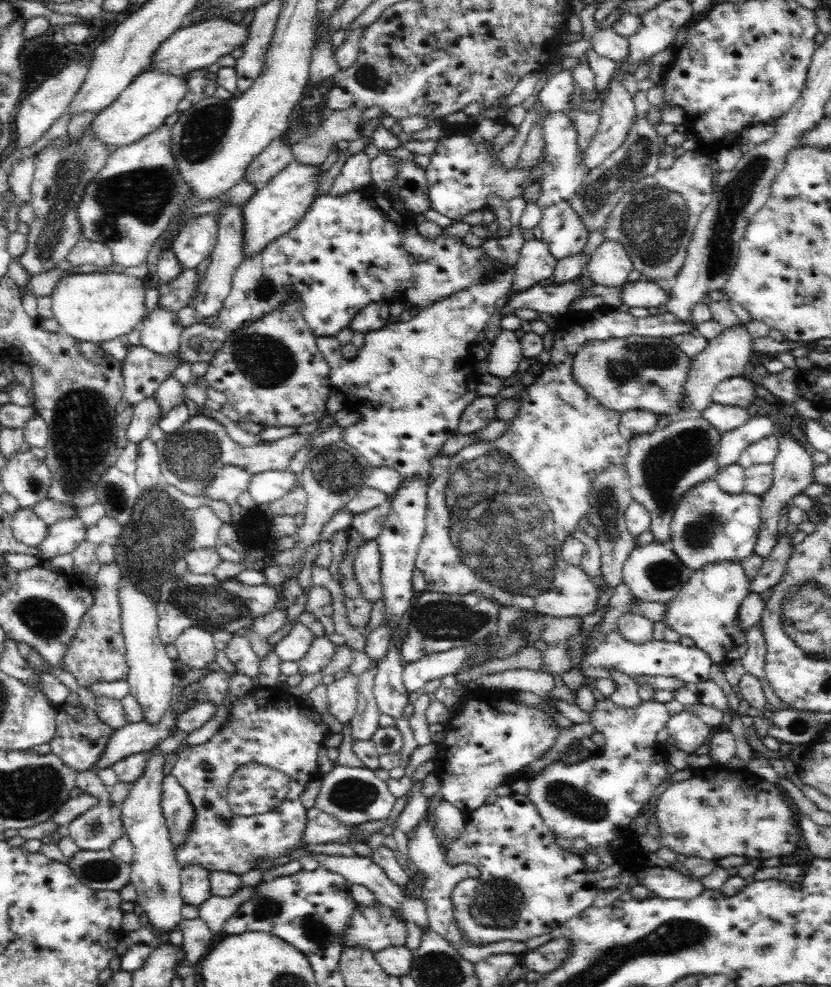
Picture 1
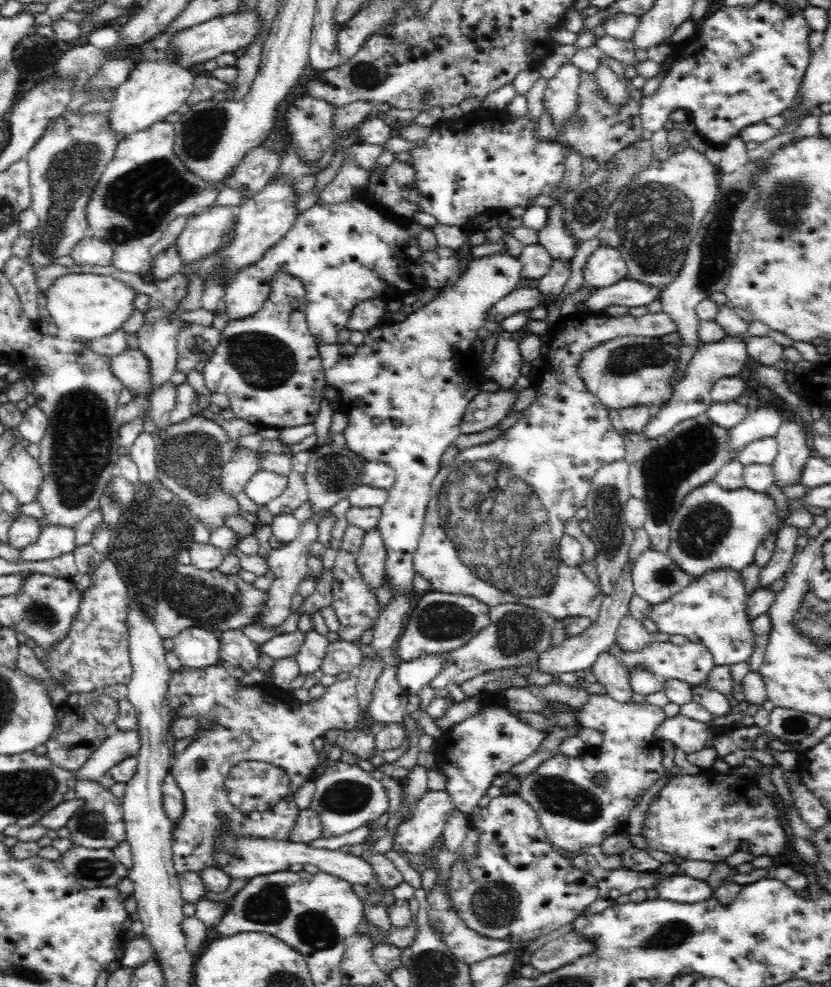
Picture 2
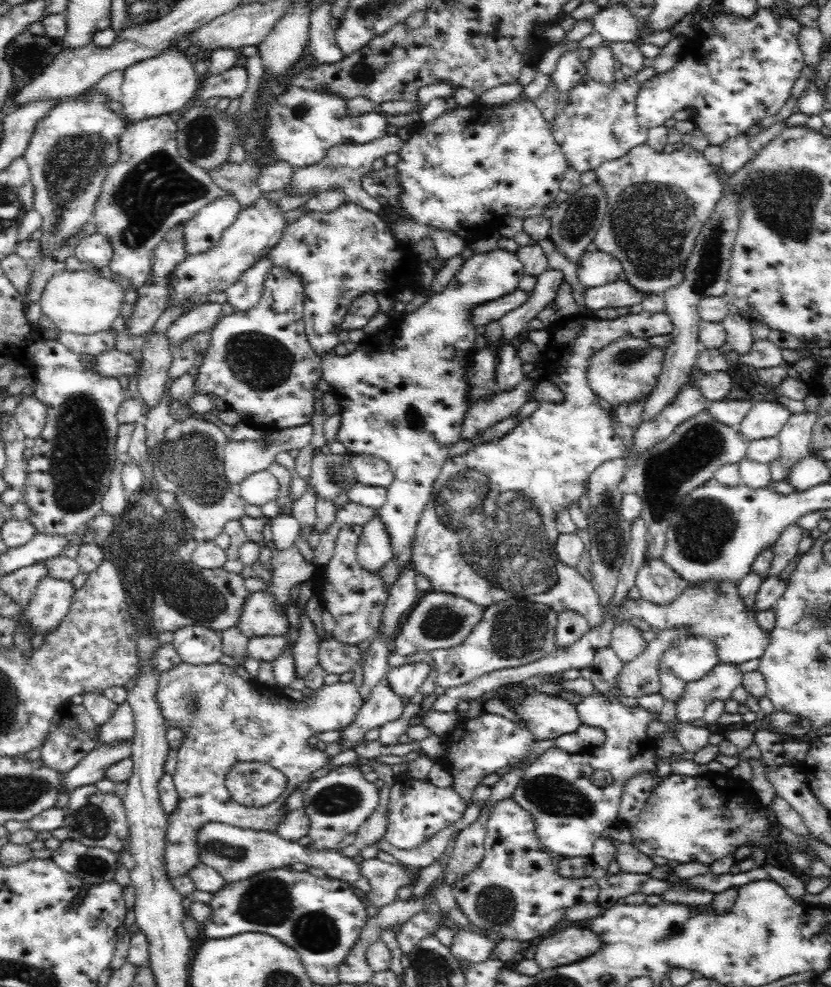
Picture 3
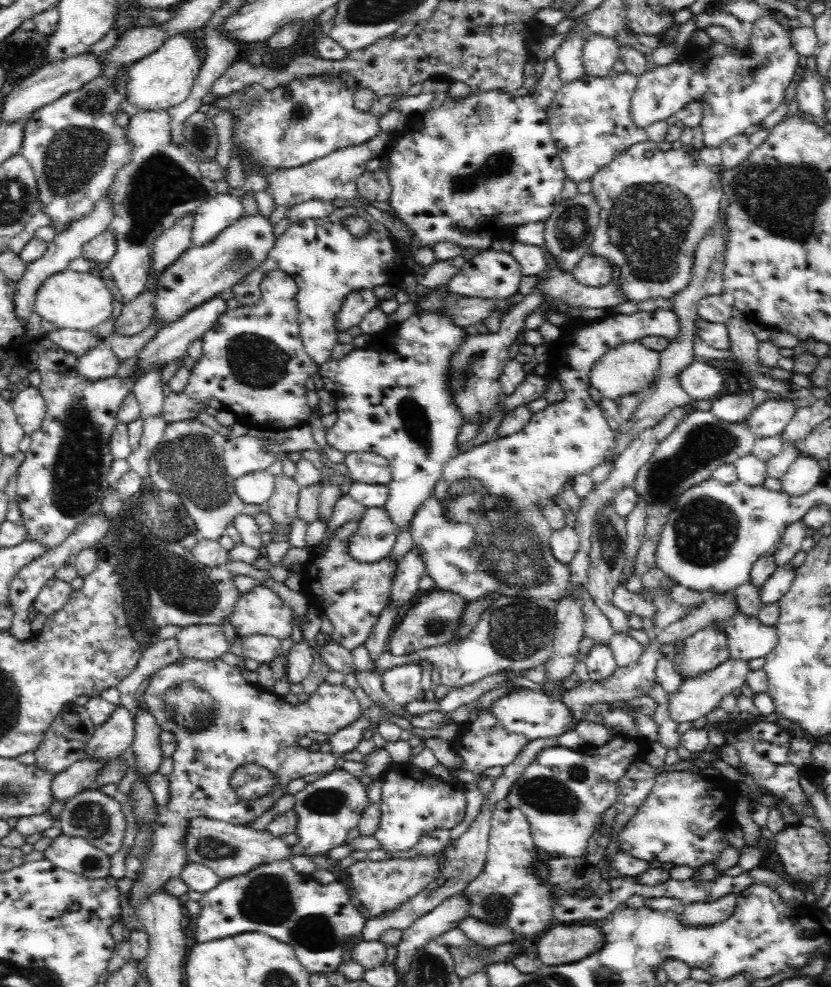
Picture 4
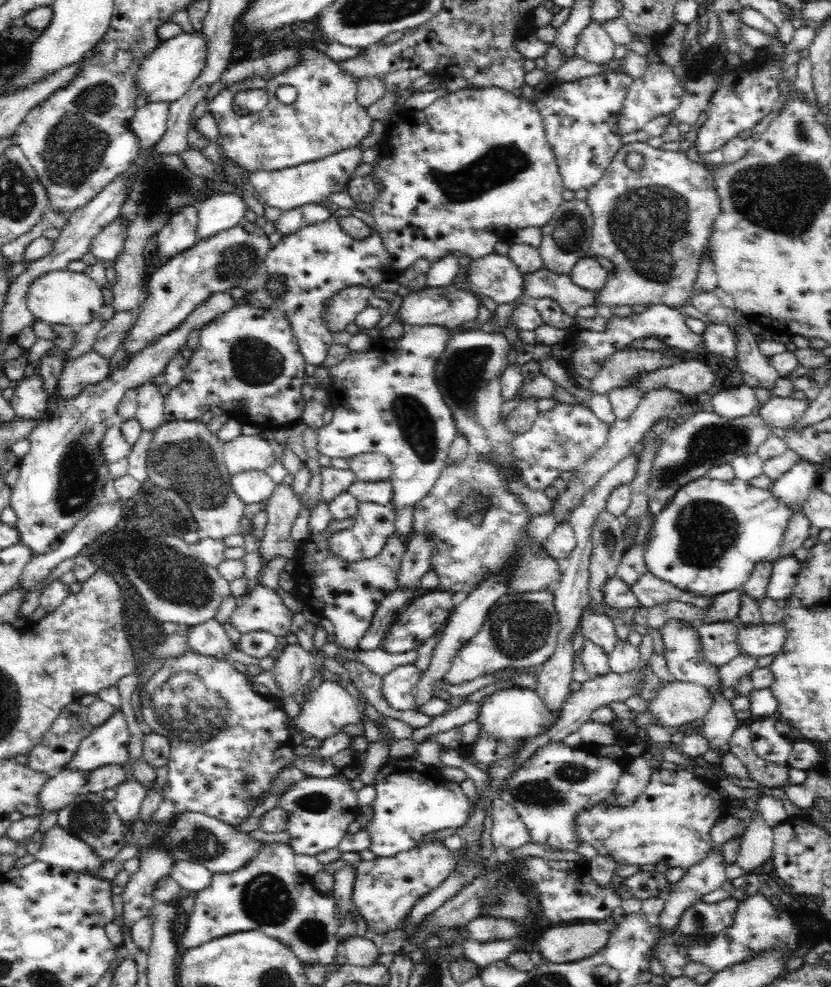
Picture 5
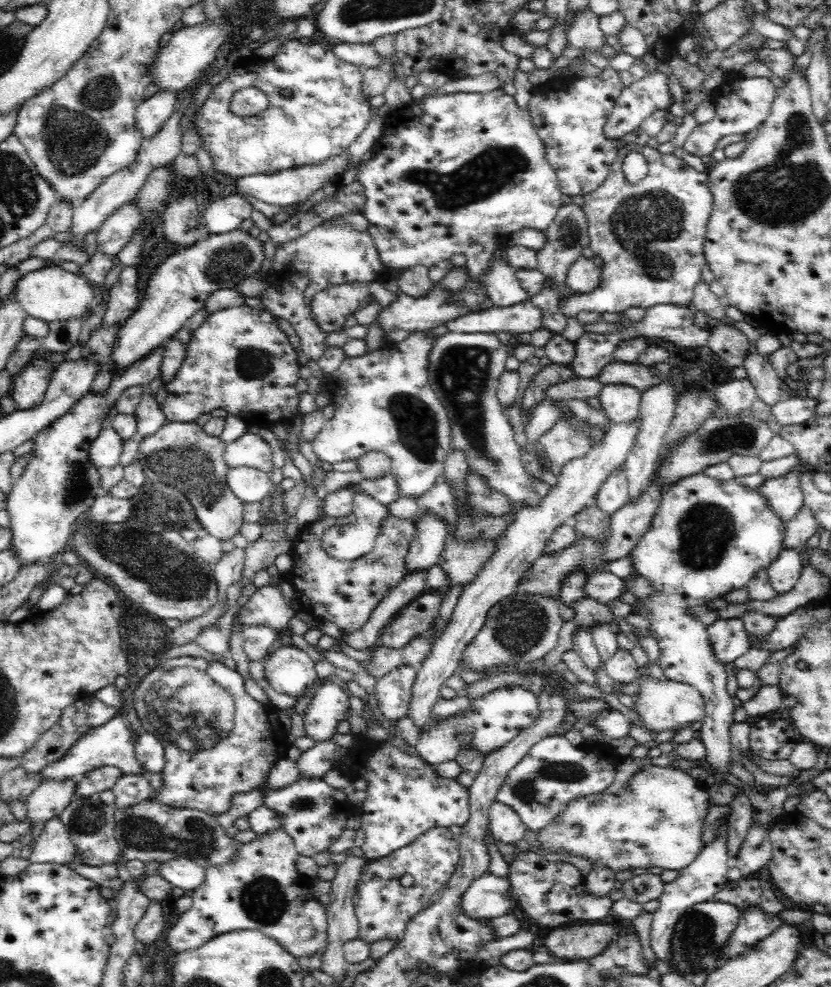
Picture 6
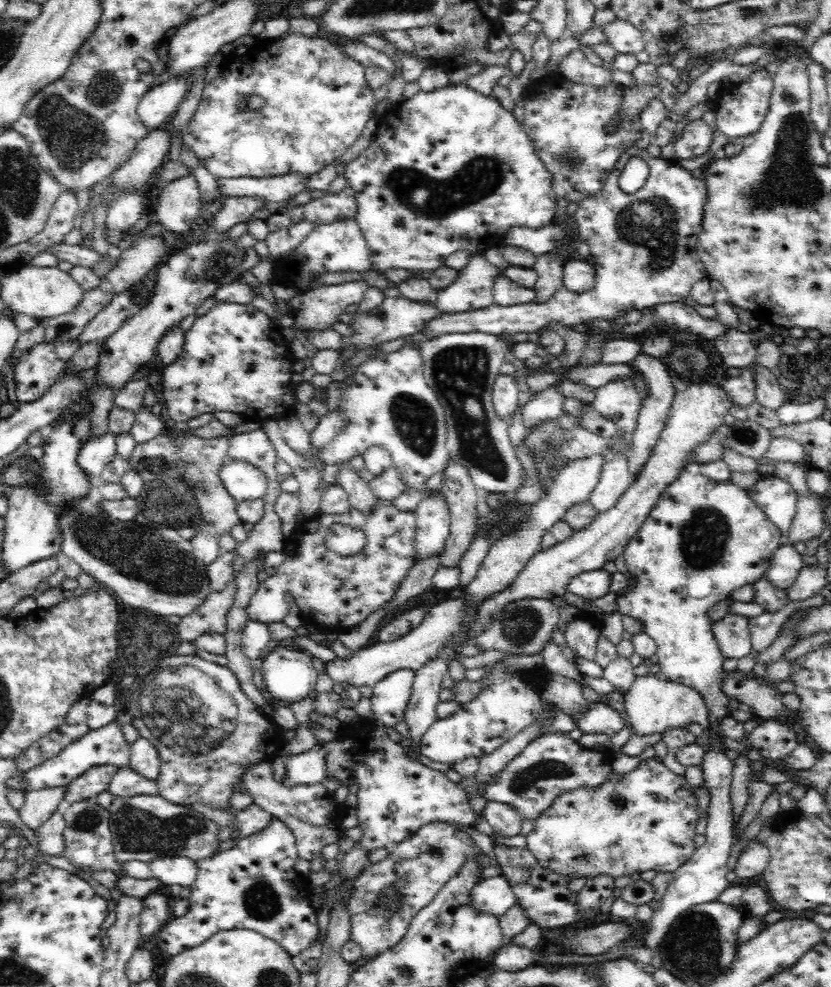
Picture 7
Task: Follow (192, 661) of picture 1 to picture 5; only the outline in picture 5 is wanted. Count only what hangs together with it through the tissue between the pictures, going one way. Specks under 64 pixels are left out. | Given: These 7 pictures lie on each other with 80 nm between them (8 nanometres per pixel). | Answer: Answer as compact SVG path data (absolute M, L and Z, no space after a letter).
M210 619L209 621L190 627L187 634L187 643L187 650L196 650L199 654L207 657L221 656L233 650L232 641L216 619Z

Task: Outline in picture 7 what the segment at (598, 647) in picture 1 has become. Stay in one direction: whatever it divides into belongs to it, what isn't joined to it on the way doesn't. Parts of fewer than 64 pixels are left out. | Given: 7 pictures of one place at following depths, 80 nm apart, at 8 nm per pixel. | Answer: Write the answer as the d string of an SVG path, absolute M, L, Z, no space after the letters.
M728 613L713 624L712 630L724 658L744 658L753 652L747 616Z

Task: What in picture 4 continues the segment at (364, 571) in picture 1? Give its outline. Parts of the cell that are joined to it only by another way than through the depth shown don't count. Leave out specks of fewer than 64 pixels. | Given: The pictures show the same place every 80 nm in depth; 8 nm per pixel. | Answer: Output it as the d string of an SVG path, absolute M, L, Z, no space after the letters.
M364 508L358 529L346 539L347 553L358 562L376 562L390 554L398 532L385 508Z

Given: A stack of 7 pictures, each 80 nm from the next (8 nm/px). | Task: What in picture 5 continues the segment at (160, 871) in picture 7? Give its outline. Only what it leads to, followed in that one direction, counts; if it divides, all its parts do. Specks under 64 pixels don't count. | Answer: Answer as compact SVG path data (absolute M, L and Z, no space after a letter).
M175 860L174 864L170 866L170 872L166 872L166 875L180 888L197 893L210 884L212 872L202 864L189 860Z

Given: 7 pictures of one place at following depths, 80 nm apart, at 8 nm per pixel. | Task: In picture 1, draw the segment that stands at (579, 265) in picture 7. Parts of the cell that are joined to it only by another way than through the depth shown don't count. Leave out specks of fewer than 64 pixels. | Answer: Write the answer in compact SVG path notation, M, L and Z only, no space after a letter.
M608 240L589 255L586 277L594 285L620 288L632 271L626 250L614 240Z

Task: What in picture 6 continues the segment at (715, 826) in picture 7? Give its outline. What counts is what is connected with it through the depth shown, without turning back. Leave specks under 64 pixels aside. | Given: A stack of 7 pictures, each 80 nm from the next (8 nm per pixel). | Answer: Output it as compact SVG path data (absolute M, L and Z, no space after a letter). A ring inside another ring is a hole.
M702 472L684 476L671 485L670 489L662 492L648 530L638 538L636 546L628 554L632 557L630 563L637 576L648 580L653 590L646 598L636 598L635 604L630 605L630 610L649 620L648 631L659 646L656 664L660 664L664 676L668 680L694 687L702 696L706 716L699 731L702 735L700 741L705 747L704 764L710 765L715 771L710 774L717 784L730 784L724 777L732 774L734 766L729 729L733 724L735 706L727 692L725 665L714 654L707 625L693 614L693 610L698 607L707 608L709 601L723 599L732 589L745 587L759 570L766 569L780 554L784 547L784 537L785 524L770 510L756 489L743 488L736 479L720 482ZM723 814L717 821L719 826L716 830L714 841L703 844L696 858L692 860L688 866L684 866L682 870L676 871L676 880L669 882L663 886L663 891L658 898L660 905L657 910L652 912L652 922L650 931L650 945L654 954L662 960L670 963L670 940L672 940L672 932L676 926L676 922L683 913L691 906L714 900L715 894L728 884L726 872L732 864L732 859L728 856L728 814Z

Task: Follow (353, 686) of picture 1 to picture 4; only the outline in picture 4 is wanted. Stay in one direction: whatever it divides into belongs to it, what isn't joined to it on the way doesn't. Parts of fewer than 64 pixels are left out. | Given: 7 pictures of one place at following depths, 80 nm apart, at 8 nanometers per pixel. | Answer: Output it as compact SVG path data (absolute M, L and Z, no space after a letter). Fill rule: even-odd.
M180 656L176 662L162 666L150 679L150 686L146 688L144 702L156 725L162 732L170 732L176 740L176 749L173 753L172 763L174 770L167 776L168 793L170 798L164 806L157 807L153 832L146 842L144 854L140 856L140 868L133 878L128 892L128 904L137 912L142 901L150 898L157 890L162 889L170 878L178 877L182 868L186 866L186 849L184 838L187 825L196 816L215 819L233 826L248 827L252 820L262 816L262 813L272 802L276 802L284 794L288 782L293 778L306 775L328 775L340 768L340 762L330 753L309 752L297 744L300 737L311 735L332 736L338 730L347 728L356 722L361 715L358 700L354 692L344 685L335 686L324 682L320 684L306 702L295 708L286 704L285 698L278 696L270 690L262 690L258 684L249 684L244 679L242 671L236 665L230 665L222 659L198 660ZM250 765L262 766L263 770L276 777L277 787L267 795L252 800L243 799L234 792L230 779L238 768Z

